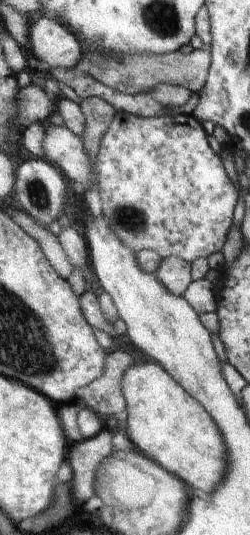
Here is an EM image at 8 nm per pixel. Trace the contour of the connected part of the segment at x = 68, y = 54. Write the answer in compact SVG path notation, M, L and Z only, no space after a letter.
M43 16L34 22L30 38L36 58L46 62L49 69L75 67L85 55L77 35L52 16Z

